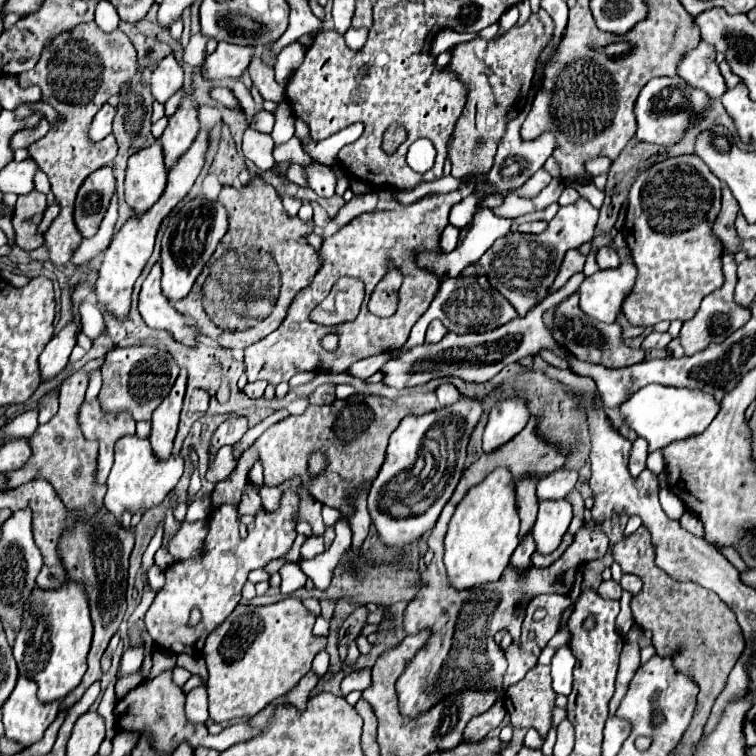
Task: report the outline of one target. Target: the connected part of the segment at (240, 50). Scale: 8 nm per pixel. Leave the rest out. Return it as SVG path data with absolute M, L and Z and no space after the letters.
M220 42L214 54L206 56L202 66L202 76L208 80L224 80L224 78L240 78L248 68L250 58L254 54L252 46L236 46L228 42Z

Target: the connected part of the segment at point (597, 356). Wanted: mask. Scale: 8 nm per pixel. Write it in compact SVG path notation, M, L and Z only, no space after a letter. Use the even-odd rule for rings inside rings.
M572 294L568 300L564 300L558 306L552 336L556 338L558 344L566 346L576 358L590 362L590 364L602 364L606 368L624 368L624 366L644 362L644 358L646 358L646 352L642 348L632 350L624 344L620 324L602 324L602 322L588 318L578 306L578 294Z

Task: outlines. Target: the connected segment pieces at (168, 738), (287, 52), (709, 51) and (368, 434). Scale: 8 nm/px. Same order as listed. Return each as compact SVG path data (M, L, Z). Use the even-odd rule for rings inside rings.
M168 668L166 672L158 674L150 684L140 684L136 690L132 690L128 696L124 696L116 708L114 708L114 716L116 716L116 726L120 730L136 730L136 732L146 732L152 738L152 746L158 752L164 754L172 754L176 750L176 746L180 742L190 742L194 748L204 746L204 748L214 748L218 752L238 744L238 742L248 742L250 738L256 738L262 730L248 724L248 722L236 722L232 726L226 726L220 734L212 736L208 734L204 724L192 724L188 722L186 714L184 714L184 694L182 690L172 682L172 668Z
M292 42L288 48L284 48L280 52L276 60L276 66L274 66L274 70L276 70L276 82L278 84L284 84L294 74L294 70L304 60L304 52L306 50L298 42Z
M700 40L696 48L688 50L678 62L678 76L690 86L704 90L710 98L724 94L724 78L716 66L716 50L712 44Z
M352 396L348 400L336 400L330 406L308 406L302 416L288 416L282 422L272 424L256 440L256 448L264 464L264 484L278 486L294 476L300 476L306 486L312 488L312 496L318 502L340 508L342 512L352 512L352 506L348 504L350 494L376 478L386 456L390 434L398 428L402 418L416 414L410 408L384 406L376 400L378 398L372 396ZM312 450L326 454L328 468L322 476L310 480L308 454Z

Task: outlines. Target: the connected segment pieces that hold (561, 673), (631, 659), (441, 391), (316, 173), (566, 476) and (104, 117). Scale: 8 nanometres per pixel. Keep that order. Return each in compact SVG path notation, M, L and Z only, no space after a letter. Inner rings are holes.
M568 646L558 648L552 658L552 688L556 694L568 696L572 690L572 668L576 665L576 658Z
M634 624L632 630L624 636L624 648L622 648L622 654L620 654L620 668L618 668L618 678L616 678L616 692L612 696L612 700L609 703L609 715L613 716L618 710L620 700L624 698L626 690L628 690L628 684L634 676L634 672L638 670L640 666L640 646L638 646L638 626Z
M442 384L438 390L436 390L436 396L438 396L438 402L442 406L452 406L454 402L460 400L460 392L456 390L456 386L452 384Z
M314 162L312 166L308 166L306 172L308 172L308 184L310 184L310 188L323 198L333 196L337 179L341 175L346 175L339 164L327 166L318 162Z
M564 468L542 476L538 480L538 488L536 488L538 500L564 498L574 488L576 480L578 480L578 472L576 470L564 470Z
M104 104L104 106L98 110L98 114L94 116L94 120L92 120L92 124L90 124L90 130L88 130L90 142L96 144L96 142L104 140L104 138L112 132L114 112L116 112L116 108L110 106L110 104Z

